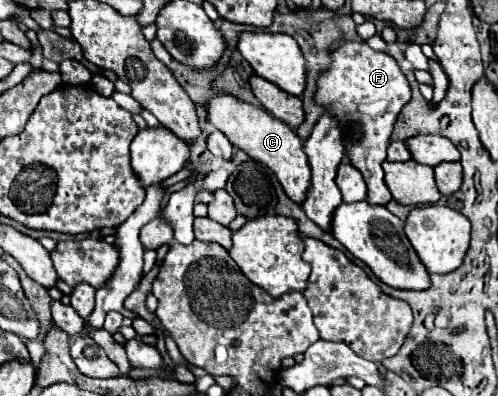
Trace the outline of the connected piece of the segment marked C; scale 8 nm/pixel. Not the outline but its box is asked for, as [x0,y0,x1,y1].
[205,93,311,205]

